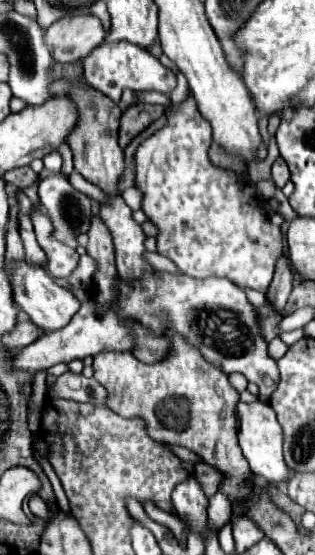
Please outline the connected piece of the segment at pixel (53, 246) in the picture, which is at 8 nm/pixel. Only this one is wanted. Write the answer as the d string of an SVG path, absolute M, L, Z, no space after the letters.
M36 203L36 211L32 213L32 223L34 223L38 243L44 249L44 253L48 255L48 273L52 277L68 279L74 273L74 269L78 267L80 255L76 253L76 249L72 249L52 237L52 231L54 231L52 221L44 215L44 211L38 203Z

